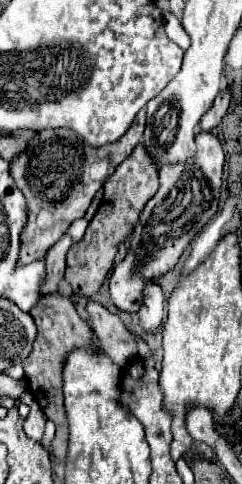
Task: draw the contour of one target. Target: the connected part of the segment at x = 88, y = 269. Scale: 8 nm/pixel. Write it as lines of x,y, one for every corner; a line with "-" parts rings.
136,145
128,159
124,159
114,175
104,183
104,199
92,217
84,237
80,243
72,245
68,251
68,265
66,265
66,281
70,283
74,295
78,297
92,297
102,283
108,277
108,271
114,265
114,257
118,251
120,241
124,241
130,231
134,229
134,223
138,223
138,215
142,207
148,203
148,199
154,197
158,191
158,167
148,157
144,145

